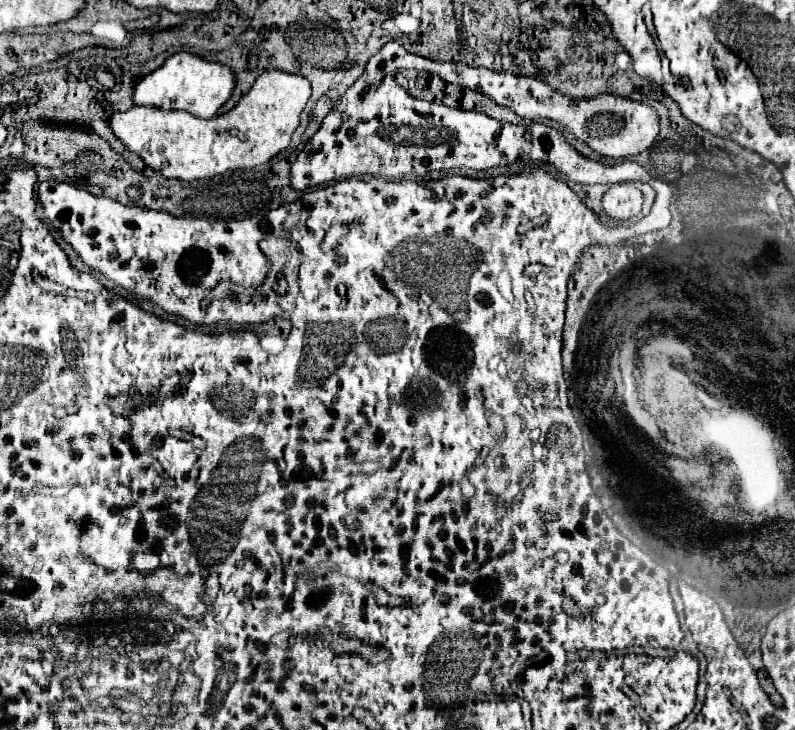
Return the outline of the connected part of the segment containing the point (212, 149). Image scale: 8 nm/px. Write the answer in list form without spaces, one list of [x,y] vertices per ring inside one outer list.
[[[266,71],[260,75],[234,109],[210,119],[194,117],[186,111],[164,113],[150,107],[132,107],[126,113],[114,113],[110,127],[128,151],[138,153],[148,167],[170,179],[204,179],[228,169],[248,169],[270,161],[284,151],[294,129],[300,125],[300,113],[310,99],[310,81],[296,73]]]

